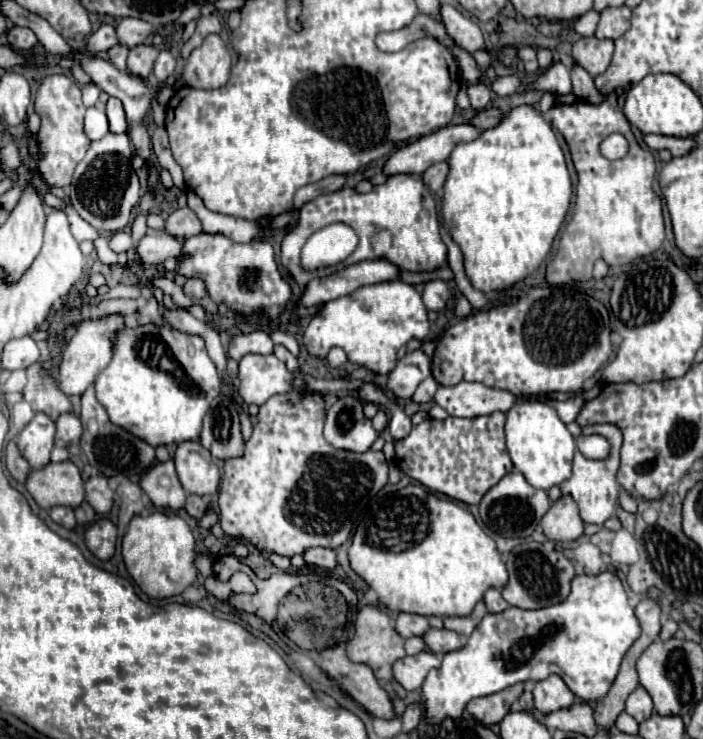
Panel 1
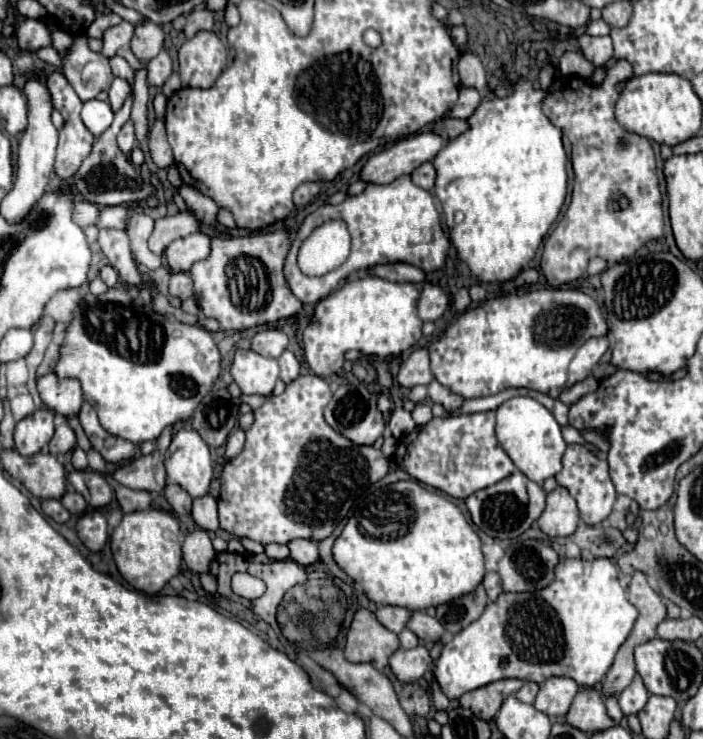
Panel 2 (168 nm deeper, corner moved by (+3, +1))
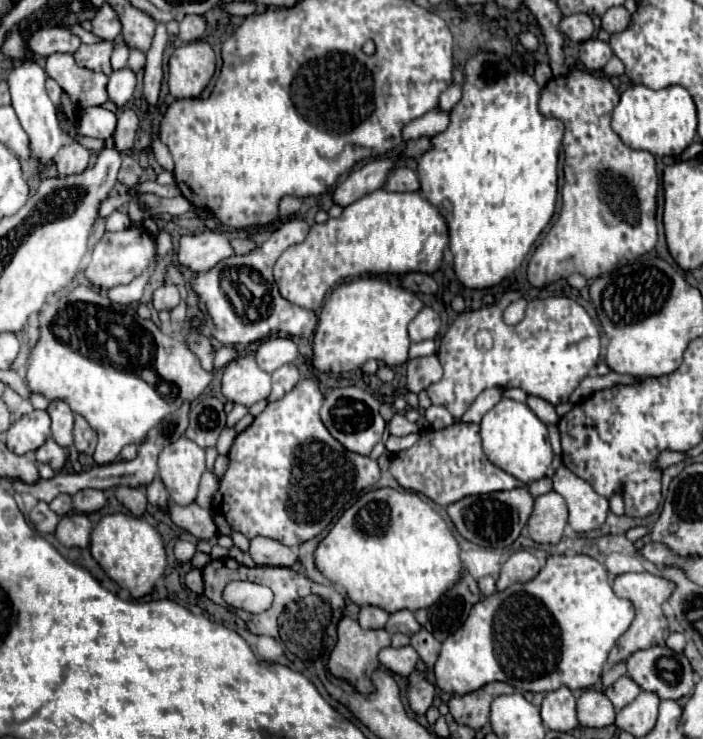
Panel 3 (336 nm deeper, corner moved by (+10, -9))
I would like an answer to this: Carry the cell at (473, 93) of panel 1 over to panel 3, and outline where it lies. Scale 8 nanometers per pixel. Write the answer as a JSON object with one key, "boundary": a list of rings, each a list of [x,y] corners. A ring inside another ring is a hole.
{"boundary":[[[432,109],[426,115],[422,115],[420,119],[414,119],[412,123],[408,123],[402,131],[404,139],[418,139],[418,137],[434,137],[438,133],[442,133],[450,123],[450,113],[448,111],[438,111]]]}

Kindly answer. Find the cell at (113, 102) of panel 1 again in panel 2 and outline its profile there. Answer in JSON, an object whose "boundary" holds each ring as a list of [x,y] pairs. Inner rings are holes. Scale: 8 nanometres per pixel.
{"boundary":[[[115,77],[113,83],[111,83],[111,89],[109,89],[109,103],[111,103],[111,109],[113,111],[119,111],[121,105],[125,103],[125,99],[129,97],[131,93],[131,85],[127,79],[121,79],[121,77]]]}

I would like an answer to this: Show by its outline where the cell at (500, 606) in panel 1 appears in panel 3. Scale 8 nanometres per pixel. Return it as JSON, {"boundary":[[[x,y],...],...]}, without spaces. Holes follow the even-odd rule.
{"boundary":[[[488,575],[488,577],[478,579],[478,587],[480,587],[480,591],[482,591],[484,597],[490,597],[496,591],[496,577]]]}

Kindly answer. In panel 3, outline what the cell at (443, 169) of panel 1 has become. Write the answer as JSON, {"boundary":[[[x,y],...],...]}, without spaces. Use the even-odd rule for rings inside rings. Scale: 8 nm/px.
{"boundary":[[[396,167],[390,175],[390,179],[386,181],[386,191],[400,191],[400,193],[408,193],[408,191],[420,191],[420,181],[416,177],[416,173],[408,167]]]}

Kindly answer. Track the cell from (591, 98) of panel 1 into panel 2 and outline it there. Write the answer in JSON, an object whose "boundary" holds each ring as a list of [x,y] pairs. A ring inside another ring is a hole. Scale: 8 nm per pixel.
{"boundary":[[[565,51],[559,59],[559,71],[561,75],[579,75],[583,79],[589,79],[597,67],[585,59],[583,53],[577,51]]]}

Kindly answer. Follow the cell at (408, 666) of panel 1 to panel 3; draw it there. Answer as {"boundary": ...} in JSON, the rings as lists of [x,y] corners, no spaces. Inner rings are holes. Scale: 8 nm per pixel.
{"boundary":[[[410,645],[400,647],[400,649],[386,647],[386,649],[380,651],[378,659],[388,671],[392,671],[396,675],[402,675],[402,677],[408,677],[418,663],[418,653]]]}

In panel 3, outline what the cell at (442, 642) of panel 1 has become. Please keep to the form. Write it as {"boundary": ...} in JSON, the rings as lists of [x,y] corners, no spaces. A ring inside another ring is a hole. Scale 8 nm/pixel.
{"boundary":[[[402,609],[402,611],[390,615],[390,619],[388,619],[388,623],[386,623],[384,629],[386,629],[390,635],[404,633],[404,635],[412,637],[412,635],[416,635],[422,627],[420,627],[420,623],[414,619],[414,613],[412,613],[412,611]]]}

